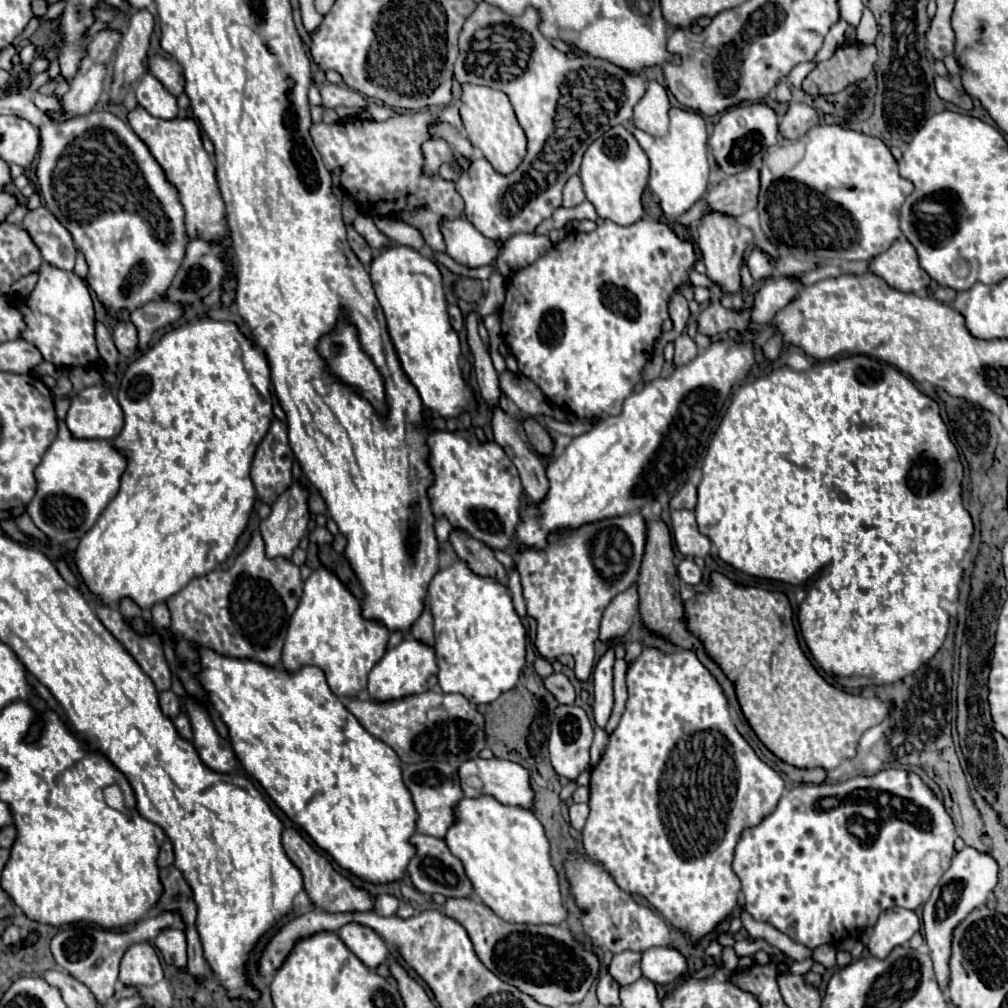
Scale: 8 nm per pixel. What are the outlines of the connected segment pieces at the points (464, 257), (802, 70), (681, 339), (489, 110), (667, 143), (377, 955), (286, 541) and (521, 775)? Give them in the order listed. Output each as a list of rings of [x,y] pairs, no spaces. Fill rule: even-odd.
[[[463,217],[453,221],[443,221],[441,231],[447,243],[447,255],[451,255],[453,261],[457,261],[459,265],[477,269],[493,263],[499,255],[499,247],[495,245],[495,241],[481,235]]]
[[[812,61],[801,63],[798,66],[795,66],[787,79],[790,80],[790,83],[796,87],[800,87],[803,80],[807,75],[815,68],[816,64]]]
[[[681,333],[675,339],[675,359],[673,359],[673,363],[677,367],[681,367],[681,363],[689,363],[689,359],[693,359],[695,355],[697,355],[695,341],[687,333]]]
[[[461,85],[461,107],[459,107],[465,131],[473,147],[481,149],[485,159],[493,165],[495,171],[507,175],[513,173],[521,159],[525,157],[525,133],[517,123],[515,111],[509,103],[509,97],[503,91],[483,87],[483,85]]]
[[[673,107],[671,113],[671,127],[669,133],[661,139],[655,139],[651,135],[645,135],[645,131],[637,131],[633,123],[627,123],[629,131],[635,135],[643,151],[647,153],[651,161],[651,173],[649,173],[649,189],[659,203],[665,217],[675,219],[681,217],[709,187],[709,161],[707,161],[707,127],[699,113],[677,109]]]
[[[347,923],[337,931],[337,935],[369,969],[377,969],[391,957],[391,951],[385,941],[365,925]]]
[[[293,483],[271,505],[271,515],[259,523],[259,531],[265,541],[265,553],[269,559],[291,559],[295,547],[307,531],[307,495],[307,489],[301,489],[299,483]]]
[[[473,759],[469,763],[463,763],[459,767],[461,775],[461,785],[465,791],[465,797],[481,797],[481,795],[491,795],[503,805],[515,805],[533,811],[535,805],[535,791],[529,781],[529,771],[513,761],[507,759]]]

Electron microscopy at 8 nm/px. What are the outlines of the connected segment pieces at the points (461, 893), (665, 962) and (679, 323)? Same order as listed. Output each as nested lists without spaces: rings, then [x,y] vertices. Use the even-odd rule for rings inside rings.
[[[415,833],[411,841],[417,847],[417,855],[409,863],[409,877],[419,891],[429,893],[429,895],[441,893],[443,897],[471,897],[473,895],[473,885],[465,875],[461,859],[457,859],[449,851],[449,847],[443,839],[429,837],[429,835],[423,835],[423,833]]]
[[[653,947],[641,953],[641,971],[653,983],[667,985],[687,973],[687,963],[685,957],[671,947]]]
[[[673,293],[671,301],[669,301],[669,317],[675,323],[675,329],[671,331],[671,337],[677,337],[683,329],[685,323],[689,319],[689,307],[687,307],[687,299],[681,293]]]

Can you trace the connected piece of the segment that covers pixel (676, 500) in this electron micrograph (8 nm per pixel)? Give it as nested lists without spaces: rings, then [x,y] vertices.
[[[685,483],[683,489],[669,501],[671,509],[695,509],[697,505],[697,487],[693,483]]]

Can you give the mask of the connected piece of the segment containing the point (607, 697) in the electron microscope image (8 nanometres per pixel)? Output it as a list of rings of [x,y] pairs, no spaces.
[[[607,649],[607,653],[601,657],[593,671],[593,719],[597,727],[605,727],[613,709],[613,663],[615,655],[613,649]]]

